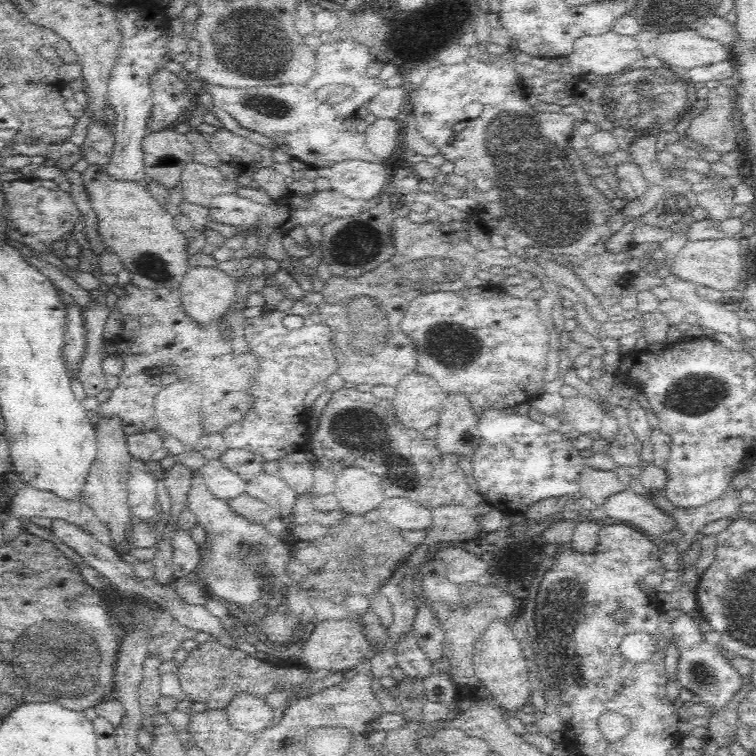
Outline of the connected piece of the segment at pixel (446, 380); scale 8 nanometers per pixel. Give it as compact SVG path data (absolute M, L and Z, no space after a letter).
M470 287L458 292L422 294L422 298L409 304L402 320L402 334L414 343L417 352L415 372L434 378L446 395L463 394L477 417L486 410L514 411L547 393L546 357L551 350L550 334L540 320L542 315L534 300L518 300L503 291Z

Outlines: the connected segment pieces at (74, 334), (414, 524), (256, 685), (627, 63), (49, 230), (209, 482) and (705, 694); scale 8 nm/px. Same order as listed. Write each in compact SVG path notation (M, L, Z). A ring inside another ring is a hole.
M66 306L69 312L69 322L66 326L66 361L70 365L70 374L74 374L74 367L81 362L85 345L85 328L83 311L79 306Z
M387 498L377 510L386 523L402 531L430 529L433 522L432 511L408 498Z
M206 641L198 644L184 664L179 666L175 673L178 675L182 692L186 699L202 702L212 710L224 710L230 706L230 702L238 694L252 694L256 698L266 699L272 692L282 692L284 688L297 690L306 682L310 668L290 666L275 667L269 662L257 660L256 656L250 656L238 649L230 649L219 644L218 641Z
M614 31L601 36L582 36L573 45L573 52L567 61L573 66L584 68L586 72L599 75L602 79L622 74L643 58L634 37L626 37Z
M23 180L5 182L4 197L8 203L8 215L12 217L12 226L8 238L26 244L36 253L49 254L52 244L72 232L80 218L80 211L72 195L62 190L53 180Z
M218 459L209 460L200 470L204 486L222 501L232 501L245 493L247 481L226 468Z
M688 613L675 618L671 624L670 633L678 650L677 684L681 689L690 691L693 696L698 696L710 713L720 712L722 708L732 704L734 696L742 690L744 677L734 669L731 660L724 657L724 653L718 652L715 645L704 639L704 633L698 627L699 623Z

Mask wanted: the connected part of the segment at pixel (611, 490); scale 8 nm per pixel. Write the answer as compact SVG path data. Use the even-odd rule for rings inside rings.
M586 466L580 474L579 491L592 501L596 509L603 509L611 496L624 490L627 490L627 485L620 481L615 472L592 470Z

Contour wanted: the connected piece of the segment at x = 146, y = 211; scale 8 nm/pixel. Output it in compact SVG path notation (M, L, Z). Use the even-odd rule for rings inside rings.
M106 164L89 165L81 174L81 180L82 185L87 190L96 217L100 242L105 250L113 252L120 258L124 269L130 276L131 285L142 290L180 287L183 276L189 270L189 266L186 264L189 258L186 254L187 242L185 236L177 231L174 217L161 204L158 204L157 199L150 194L148 188L140 186L138 181L121 180L111 176Z

